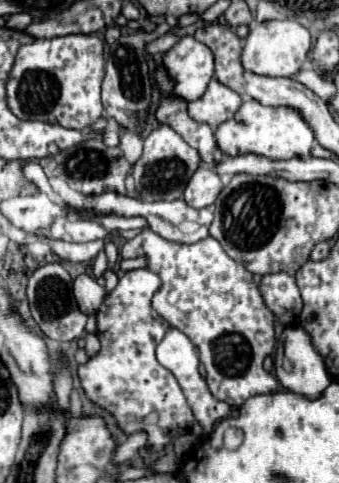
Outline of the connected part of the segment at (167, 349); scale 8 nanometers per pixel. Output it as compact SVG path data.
M169 328L165 338L159 342L159 348L157 348L157 360L163 368L167 368L179 382L185 398L187 398L187 404L191 406L193 414L195 414L195 420L201 424L205 436L211 434L213 430L213 424L221 418L227 418L235 408L229 406L227 402L221 402L221 400L215 400L207 388L207 382L201 378L199 374L199 358L197 358L197 352L195 352L195 346L191 344L191 340L177 328Z

